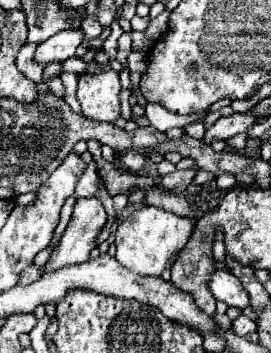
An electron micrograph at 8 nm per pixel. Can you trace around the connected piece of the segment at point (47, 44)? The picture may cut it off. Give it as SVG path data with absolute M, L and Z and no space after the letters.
M59 31L57 35L37 45L35 61L43 67L47 67L49 63L63 63L65 59L75 55L75 49L79 47L81 39L83 39L81 31Z

